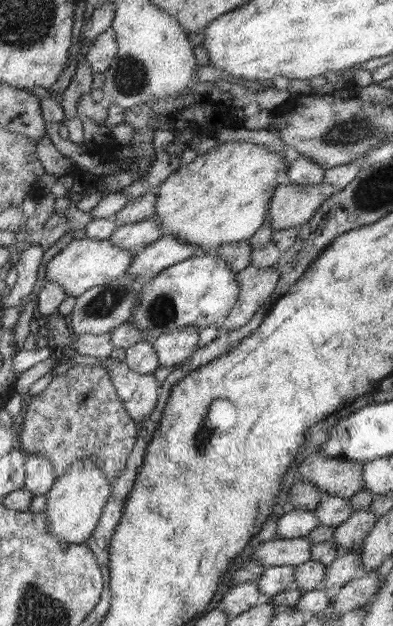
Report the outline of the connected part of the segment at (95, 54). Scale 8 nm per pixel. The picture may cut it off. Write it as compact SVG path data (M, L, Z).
M109 27L103 34L99 34L87 48L83 62L87 62L92 72L102 72L111 66L116 57L118 48L115 31Z

